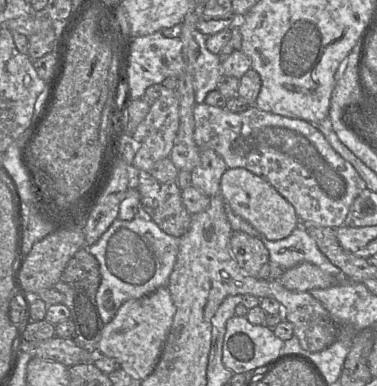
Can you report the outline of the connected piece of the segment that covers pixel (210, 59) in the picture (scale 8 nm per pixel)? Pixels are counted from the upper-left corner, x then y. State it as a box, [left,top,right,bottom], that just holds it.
[192,29,221,104]

